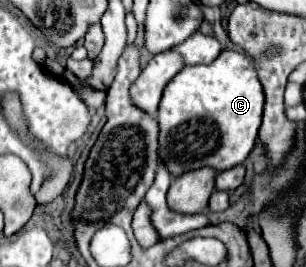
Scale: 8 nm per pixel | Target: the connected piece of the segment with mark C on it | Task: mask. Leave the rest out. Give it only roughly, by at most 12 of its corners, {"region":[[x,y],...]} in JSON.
{"region":[[252,56],[184,66],[160,102],[176,178],[252,152],[264,90]]}

